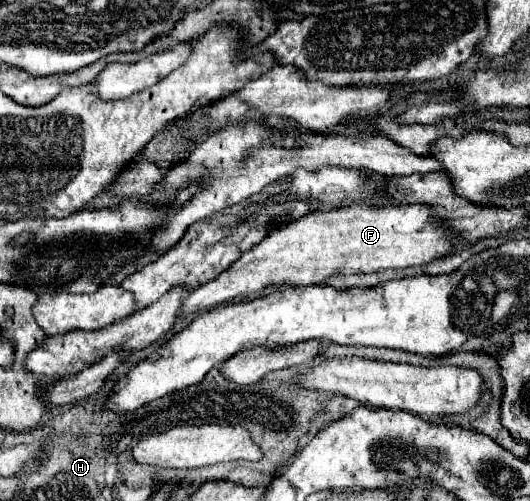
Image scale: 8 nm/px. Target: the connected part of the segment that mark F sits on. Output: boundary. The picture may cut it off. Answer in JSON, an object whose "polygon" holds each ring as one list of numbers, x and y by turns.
{"polygon":[[351,204,343,210,311,214,289,226,279,226,263,242,253,246,253,250,237,258,229,270,213,278,213,282,191,290,179,308,177,320,223,302,249,300,267,286,319,286,335,274,369,274,385,268,421,266,443,258,453,248,453,238,457,238,455,232,435,224,429,206,373,208]]}

